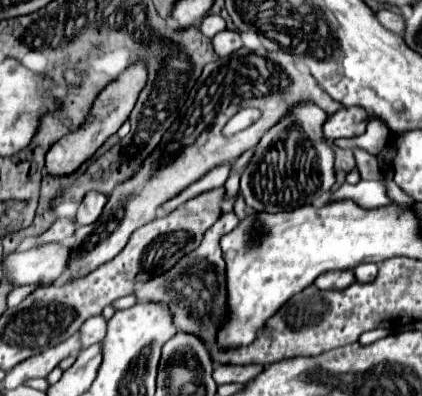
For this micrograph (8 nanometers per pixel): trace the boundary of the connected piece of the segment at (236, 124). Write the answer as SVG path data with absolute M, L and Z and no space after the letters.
M242 109L226 127L224 127L224 135L234 135L238 131L248 129L256 119L260 119L260 111L258 109Z

